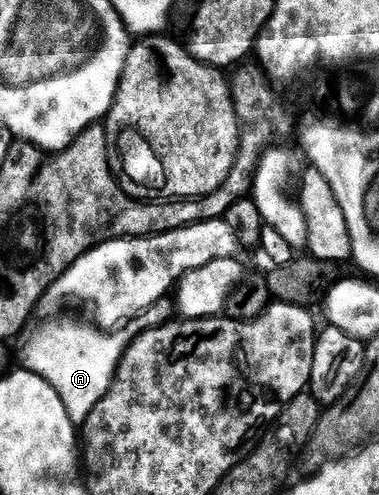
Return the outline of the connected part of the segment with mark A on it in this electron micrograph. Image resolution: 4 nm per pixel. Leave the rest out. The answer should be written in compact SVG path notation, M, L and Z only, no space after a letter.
M56 325L49 333L34 338L24 357L23 368L48 380L50 387L58 391L66 407L66 415L70 415L77 427L83 426L90 411L94 411L102 395L106 395L112 386L116 368L120 366L120 356L126 348L125 342L120 342L116 335L92 329L84 325Z

